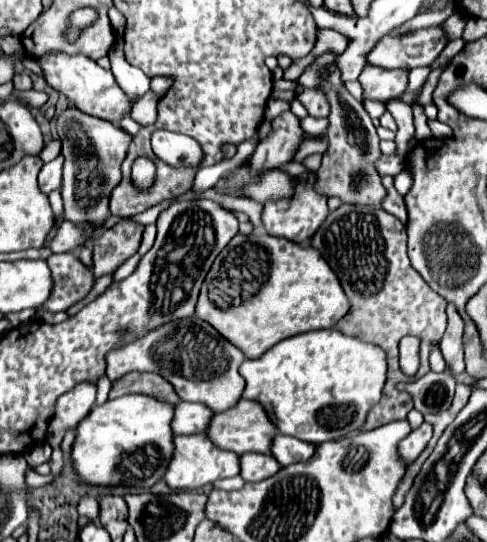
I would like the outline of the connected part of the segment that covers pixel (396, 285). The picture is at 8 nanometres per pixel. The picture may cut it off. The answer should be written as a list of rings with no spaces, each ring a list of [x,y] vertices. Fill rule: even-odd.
[[[341,203],[341,207],[327,215],[323,227],[315,231],[311,245],[319,249],[323,259],[337,273],[351,301],[351,311],[337,323],[337,329],[361,341],[379,343],[379,347],[383,347],[387,353],[389,379],[381,401],[369,413],[363,429],[375,429],[391,421],[407,419],[407,413],[413,409],[413,399],[409,393],[399,391],[397,385],[413,383],[413,379],[429,373],[429,355],[433,347],[439,345],[447,325],[447,301],[431,291],[431,287],[427,287],[421,275],[411,267],[407,257],[405,225],[381,207],[355,207]],[[405,335],[415,335],[421,339],[421,367],[413,377],[407,377],[399,369],[399,341]]]

